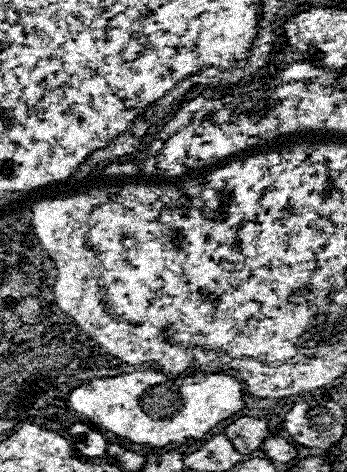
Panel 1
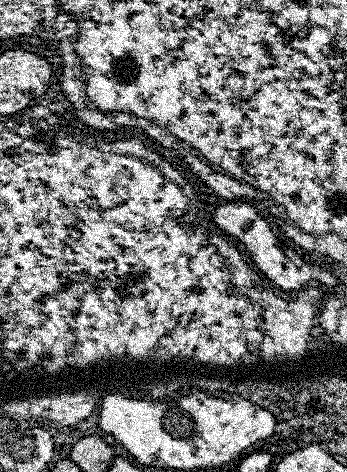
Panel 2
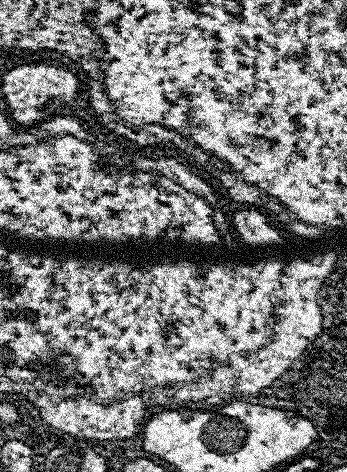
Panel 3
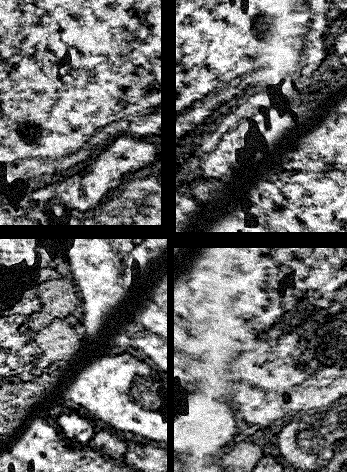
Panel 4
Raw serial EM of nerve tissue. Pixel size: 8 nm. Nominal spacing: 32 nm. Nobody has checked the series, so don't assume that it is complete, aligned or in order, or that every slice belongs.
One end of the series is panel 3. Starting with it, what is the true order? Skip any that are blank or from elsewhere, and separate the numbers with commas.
3, 1, 4, 2

